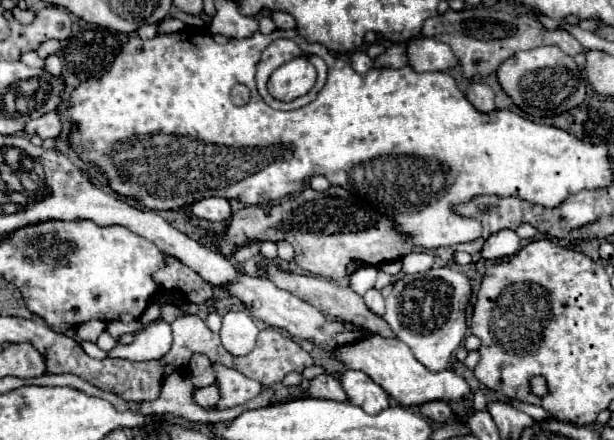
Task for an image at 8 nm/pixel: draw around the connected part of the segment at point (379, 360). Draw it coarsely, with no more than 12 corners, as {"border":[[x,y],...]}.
{"border":[[374,336],[334,356],[402,406],[462,402],[454,370],[430,372],[396,338]]}

